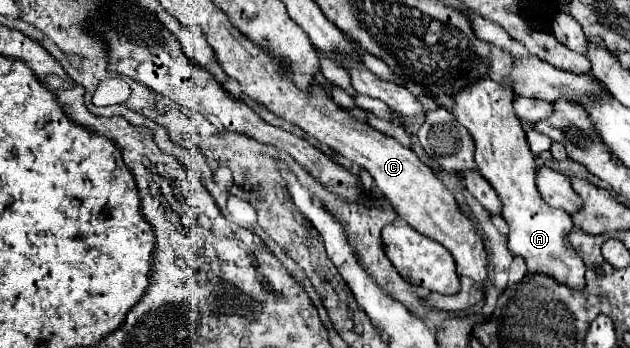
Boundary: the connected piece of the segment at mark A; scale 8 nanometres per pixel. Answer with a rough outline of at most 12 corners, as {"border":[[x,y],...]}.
{"border":[[482,78],[454,96],[476,164],[502,202],[528,274],[570,290],[586,266],[570,214],[534,184],[512,88]]}

